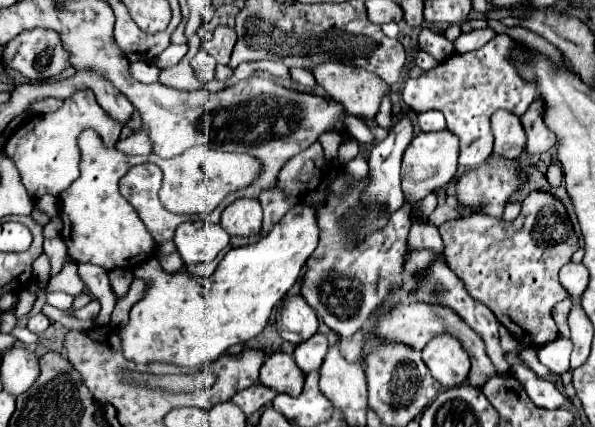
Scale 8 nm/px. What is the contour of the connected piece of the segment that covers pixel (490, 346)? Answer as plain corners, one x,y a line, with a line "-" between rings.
440,256
438,262
434,262
434,268
430,270
430,274
422,278
422,282
420,282
418,290
414,292
414,296
416,296
418,300
444,304
444,306
456,310
456,312
462,316
462,320
464,320
474,332
478,332
478,334
482,336
482,340
484,340
484,344
486,344
486,354
490,356
492,364
496,366
496,372
510,372
510,364
504,360
504,352
502,352
502,348
500,348
500,338
498,338
500,322
498,322
498,318
492,314
492,310
490,310
488,306
484,306
482,302
474,300
474,298
464,290
464,284
460,282
460,278
456,278
456,274
452,274
452,270
446,266
446,262
444,262
442,256

